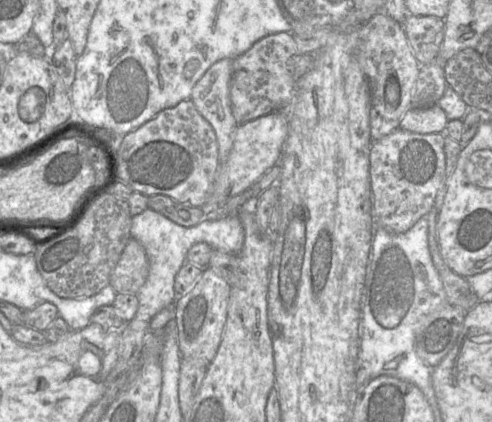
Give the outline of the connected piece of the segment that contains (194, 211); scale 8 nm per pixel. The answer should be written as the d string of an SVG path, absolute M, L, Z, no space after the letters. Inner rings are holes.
M166 195L150 196L148 207L183 227L196 226L205 215L201 207L180 203Z

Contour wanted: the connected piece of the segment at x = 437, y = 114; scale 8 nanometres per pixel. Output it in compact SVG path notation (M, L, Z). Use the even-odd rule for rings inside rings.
M438 104L424 108L411 107L401 119L399 128L418 134L445 133L448 121Z

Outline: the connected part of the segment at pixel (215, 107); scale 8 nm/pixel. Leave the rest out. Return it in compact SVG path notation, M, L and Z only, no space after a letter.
M224 58L215 62L200 78L192 90L191 100L198 112L212 126L218 143L219 166L224 163L233 147L238 123L232 113L230 97L230 81L232 75L233 60Z

